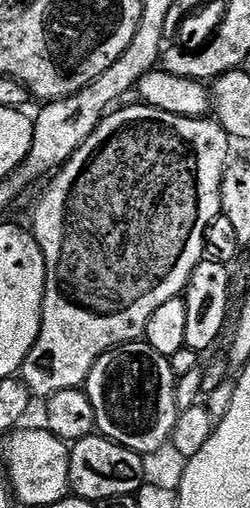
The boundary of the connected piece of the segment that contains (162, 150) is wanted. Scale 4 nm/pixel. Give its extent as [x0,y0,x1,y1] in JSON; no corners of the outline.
[18,101,230,397]

